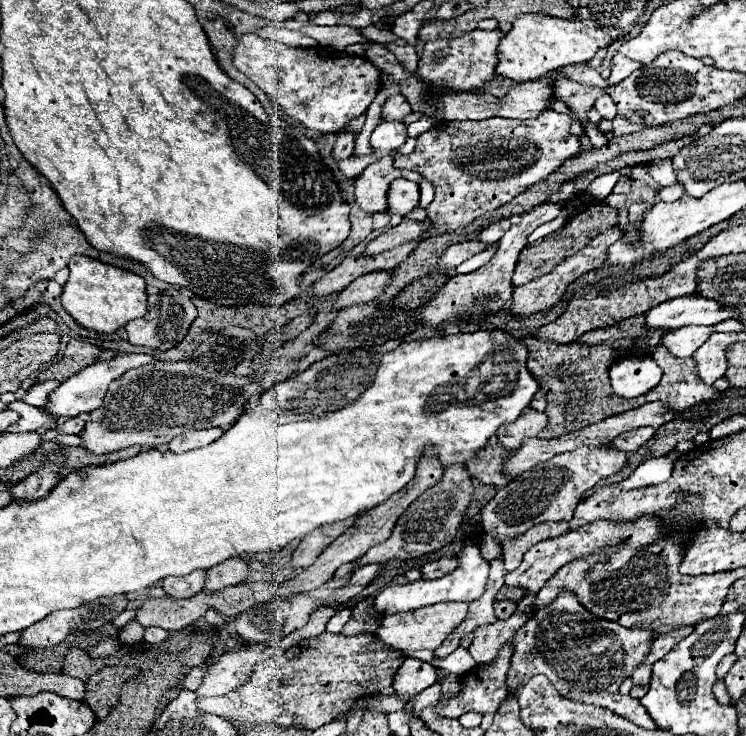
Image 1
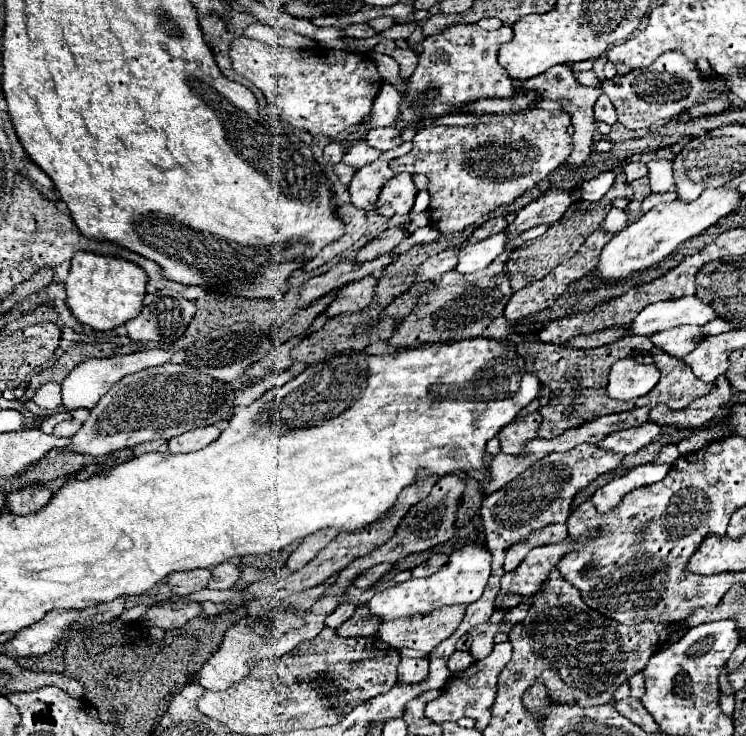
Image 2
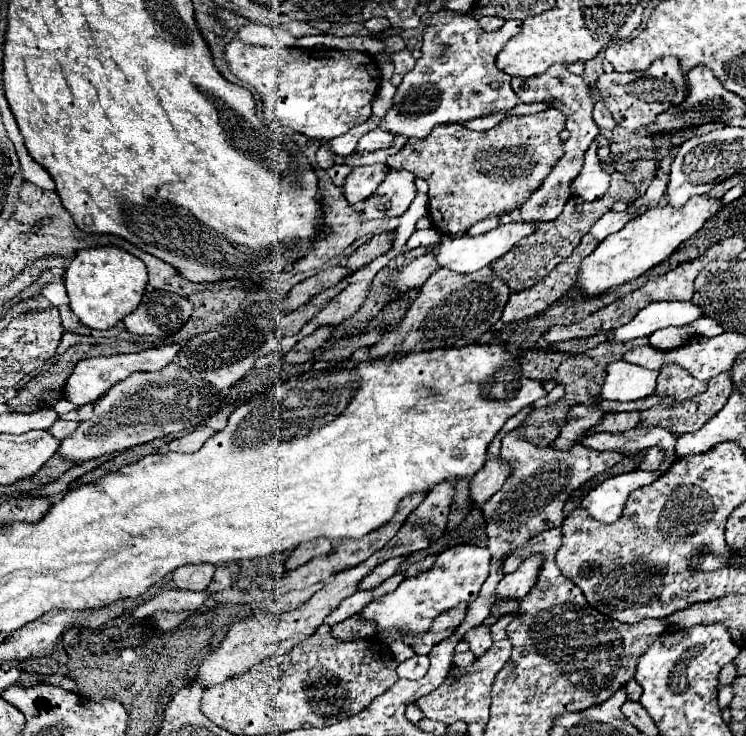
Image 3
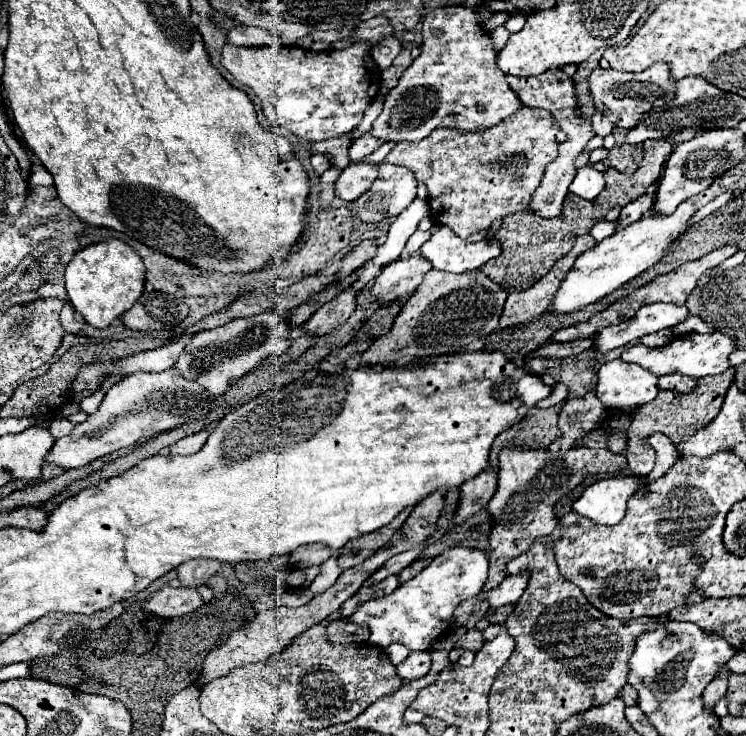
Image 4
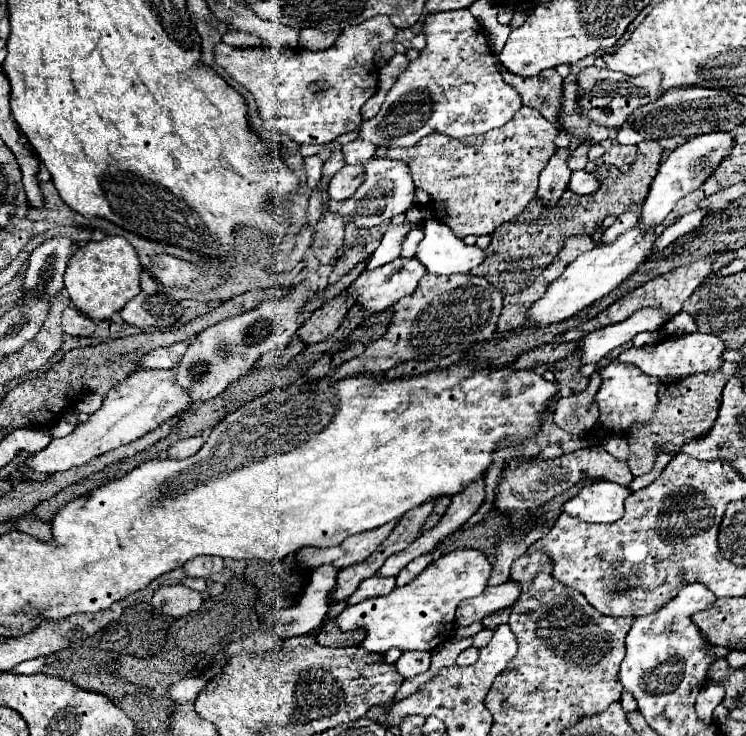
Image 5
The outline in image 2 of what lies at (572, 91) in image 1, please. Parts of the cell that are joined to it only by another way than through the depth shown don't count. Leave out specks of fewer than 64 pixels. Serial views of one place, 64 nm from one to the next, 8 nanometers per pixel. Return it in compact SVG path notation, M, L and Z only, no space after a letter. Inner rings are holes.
M556 64L552 66L548 72L540 74L540 76L534 76L532 80L514 80L514 88L528 88L528 92L536 92L536 96L542 96L542 98L548 98L548 100L554 100L562 106L562 110L566 114L570 114L572 118L572 128L574 128L574 134L572 134L572 154L568 156L566 160L566 166L568 170L576 172L578 168L584 166L584 162L590 158L592 150L592 136L596 134L596 122L594 122L594 112L592 112L592 106L594 102L598 100L598 96L602 94L600 88L592 88L592 86L582 86L576 78L574 78L574 72L570 70L570 66L564 66L564 64Z

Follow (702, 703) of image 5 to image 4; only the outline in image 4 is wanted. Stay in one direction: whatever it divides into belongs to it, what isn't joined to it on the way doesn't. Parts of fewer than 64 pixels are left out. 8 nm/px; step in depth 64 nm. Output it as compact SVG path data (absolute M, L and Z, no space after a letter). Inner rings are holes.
M724 676L722 678L714 678L712 684L708 684L708 688L704 690L704 696L702 696L702 702L704 702L706 710L714 710L718 700L724 698L726 688L728 688L728 680Z

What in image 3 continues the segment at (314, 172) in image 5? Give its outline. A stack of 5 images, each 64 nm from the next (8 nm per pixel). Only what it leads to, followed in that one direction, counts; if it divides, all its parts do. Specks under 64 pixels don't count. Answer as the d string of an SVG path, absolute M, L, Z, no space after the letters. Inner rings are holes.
M320 148L316 152L316 164L318 164L320 170L328 170L334 164L334 154L330 150L326 150L326 148Z

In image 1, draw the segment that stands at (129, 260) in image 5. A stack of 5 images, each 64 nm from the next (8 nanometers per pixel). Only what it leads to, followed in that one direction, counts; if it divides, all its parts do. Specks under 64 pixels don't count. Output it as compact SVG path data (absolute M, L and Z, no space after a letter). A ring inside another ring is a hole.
M72 256L68 268L70 278L64 284L62 306L80 326L110 334L146 314L146 280L140 274L92 260L90 256Z

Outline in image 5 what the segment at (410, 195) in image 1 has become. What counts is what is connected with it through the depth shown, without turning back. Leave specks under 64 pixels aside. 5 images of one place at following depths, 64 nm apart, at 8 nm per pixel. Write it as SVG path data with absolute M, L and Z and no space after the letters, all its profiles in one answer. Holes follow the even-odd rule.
M374 156L364 166L364 184L356 190L354 196L350 196L340 204L336 214L344 216L348 224L368 230L392 220L396 214L406 212L412 206L412 202L414 202L414 182L410 178L408 166L400 160Z

